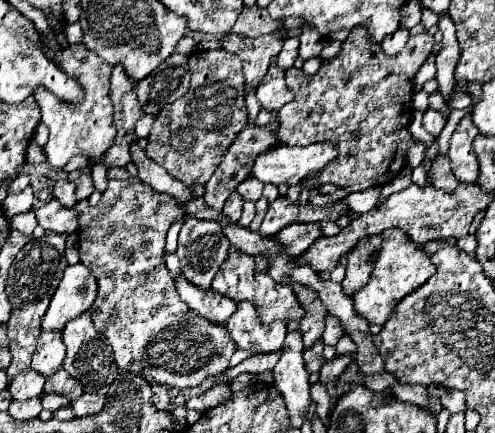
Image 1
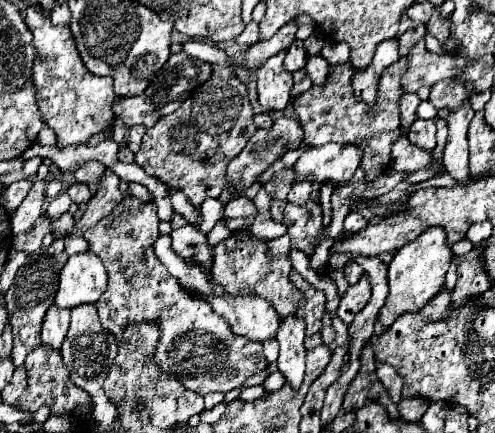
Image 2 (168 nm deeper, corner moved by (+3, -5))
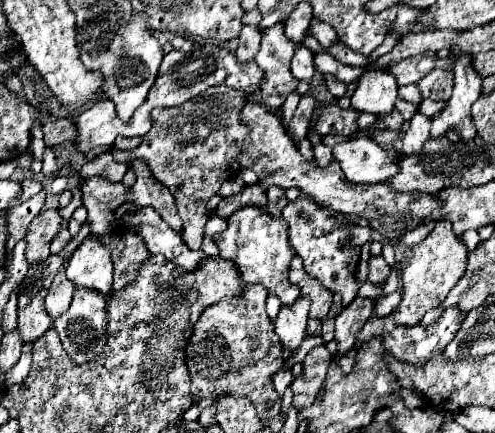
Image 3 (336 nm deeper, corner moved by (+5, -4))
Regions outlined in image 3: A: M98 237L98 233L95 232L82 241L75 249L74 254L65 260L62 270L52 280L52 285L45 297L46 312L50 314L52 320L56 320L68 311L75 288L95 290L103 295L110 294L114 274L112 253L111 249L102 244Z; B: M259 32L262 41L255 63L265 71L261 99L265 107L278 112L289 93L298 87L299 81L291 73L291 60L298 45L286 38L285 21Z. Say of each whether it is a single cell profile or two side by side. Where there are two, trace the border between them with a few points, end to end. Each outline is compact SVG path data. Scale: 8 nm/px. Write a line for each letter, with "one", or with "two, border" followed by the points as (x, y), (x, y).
A: two, border (69, 258), (64, 274), (75, 287)
B: one

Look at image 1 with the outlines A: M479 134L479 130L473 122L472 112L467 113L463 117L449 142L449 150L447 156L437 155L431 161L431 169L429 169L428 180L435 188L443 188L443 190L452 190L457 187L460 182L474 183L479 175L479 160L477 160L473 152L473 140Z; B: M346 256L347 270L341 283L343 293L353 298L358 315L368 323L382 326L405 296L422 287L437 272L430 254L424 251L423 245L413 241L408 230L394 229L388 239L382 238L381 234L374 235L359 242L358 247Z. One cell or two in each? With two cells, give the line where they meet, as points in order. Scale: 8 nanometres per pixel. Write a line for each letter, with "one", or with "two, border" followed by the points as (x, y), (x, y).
A: two, border (447, 156), (450, 171), (459, 182)
B: two, border (382, 238), (380, 247), (373, 258), (372, 273), (366, 284), (353, 297)

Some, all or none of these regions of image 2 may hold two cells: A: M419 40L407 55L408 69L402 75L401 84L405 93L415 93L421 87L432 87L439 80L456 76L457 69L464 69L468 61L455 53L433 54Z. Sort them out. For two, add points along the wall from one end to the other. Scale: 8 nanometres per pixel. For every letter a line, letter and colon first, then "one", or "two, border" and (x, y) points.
A: one

